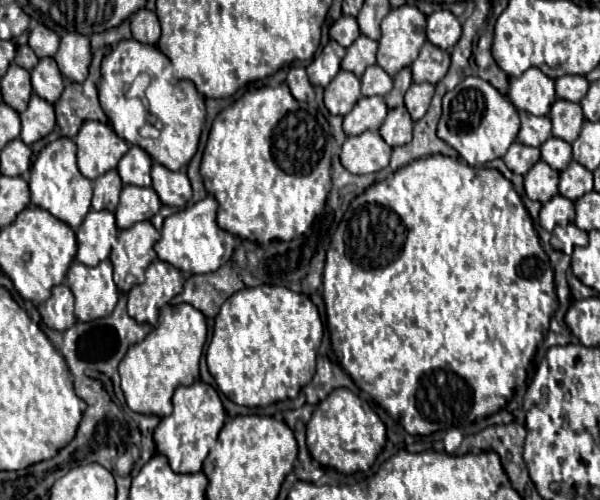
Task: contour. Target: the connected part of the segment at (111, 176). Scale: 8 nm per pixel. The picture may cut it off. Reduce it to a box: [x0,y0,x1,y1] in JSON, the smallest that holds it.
[97,169,123,211]

